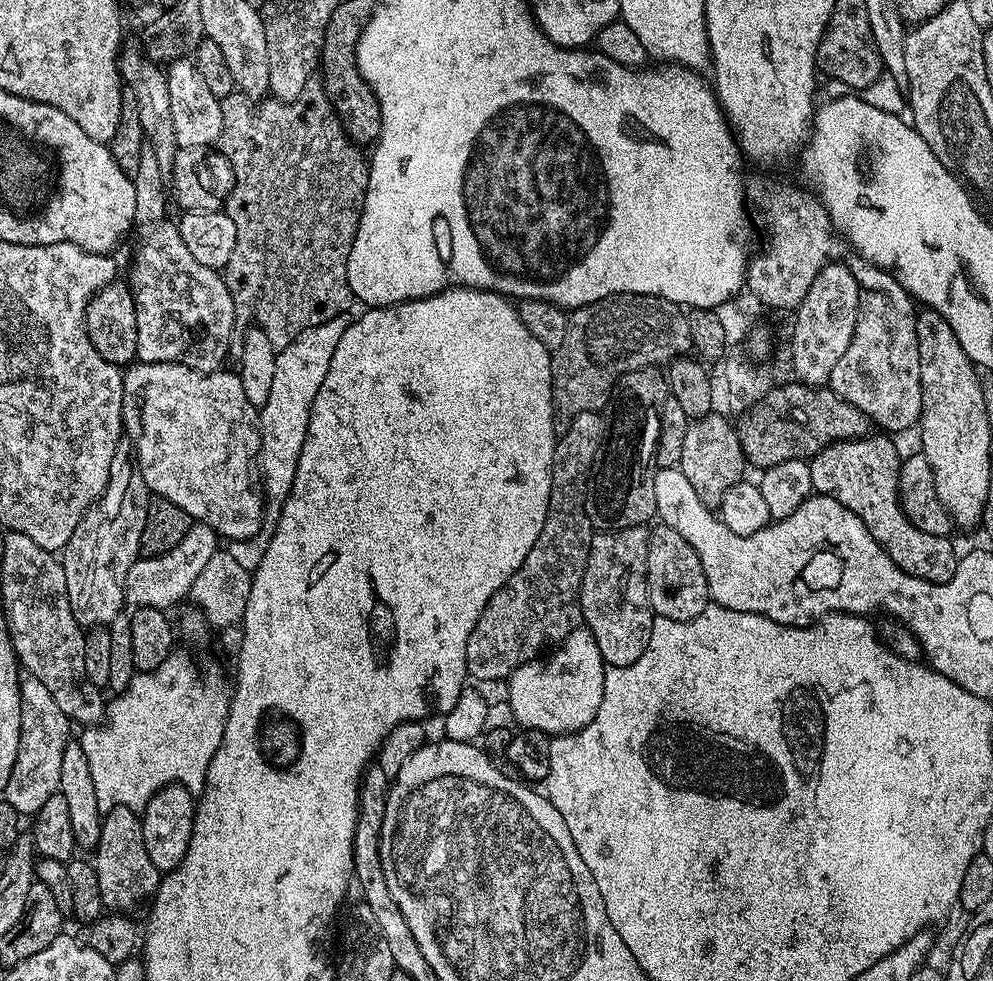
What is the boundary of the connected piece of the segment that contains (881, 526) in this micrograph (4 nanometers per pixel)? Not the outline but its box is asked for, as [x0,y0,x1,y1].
[809,434,958,584]

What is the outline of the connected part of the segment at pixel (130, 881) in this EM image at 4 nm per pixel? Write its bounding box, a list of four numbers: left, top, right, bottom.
[92,806,162,914]

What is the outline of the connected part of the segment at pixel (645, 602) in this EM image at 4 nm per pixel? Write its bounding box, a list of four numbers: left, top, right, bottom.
[580,528,654,668]

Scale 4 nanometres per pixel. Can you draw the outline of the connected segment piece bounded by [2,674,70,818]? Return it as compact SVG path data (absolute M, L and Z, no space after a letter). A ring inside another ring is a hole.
M27 674L20 677L20 705L22 706L22 726L18 754L10 774L10 782L6 782L6 790L2 793L21 817L35 817L42 805L60 790L62 778L62 750L66 750L70 739L68 727L70 721L54 698L50 698L50 690L38 682L38 678Z

